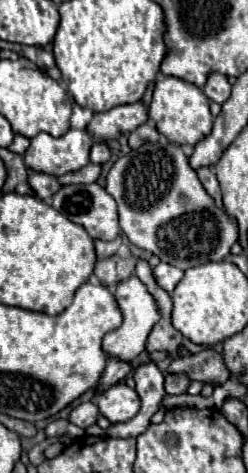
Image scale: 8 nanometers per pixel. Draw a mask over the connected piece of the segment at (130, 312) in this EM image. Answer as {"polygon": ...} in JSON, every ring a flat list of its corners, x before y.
{"polygon":[[132,275,130,279,126,281,120,281,116,285,116,293,114,293,122,313,124,313,124,321,118,329,110,331,106,337,104,337,104,351,110,355,110,357,120,357,122,361,132,361,134,357,138,357,144,347,146,347,146,339,148,339,148,333,152,331,152,327,156,325,156,321,160,319,160,311,158,311,158,305,156,305,156,299,148,293,146,285,136,277]]}

